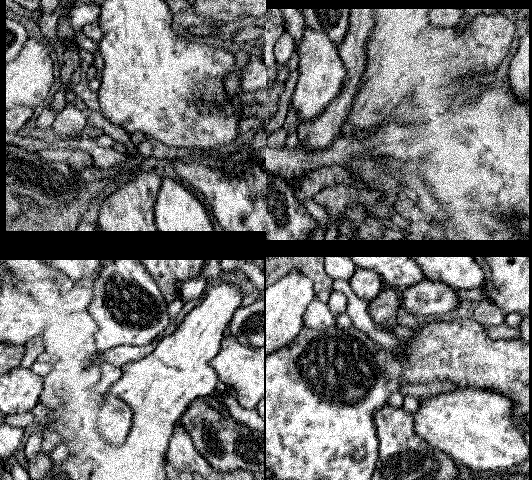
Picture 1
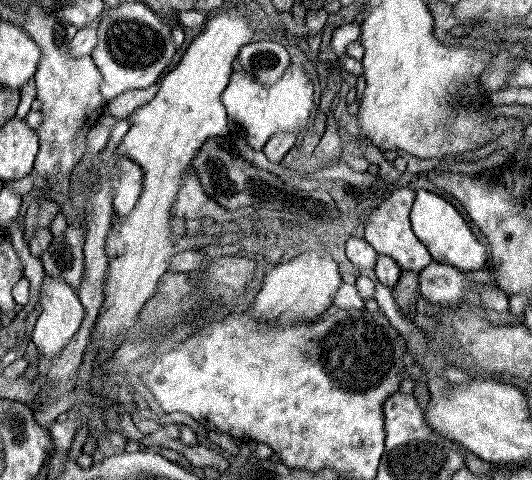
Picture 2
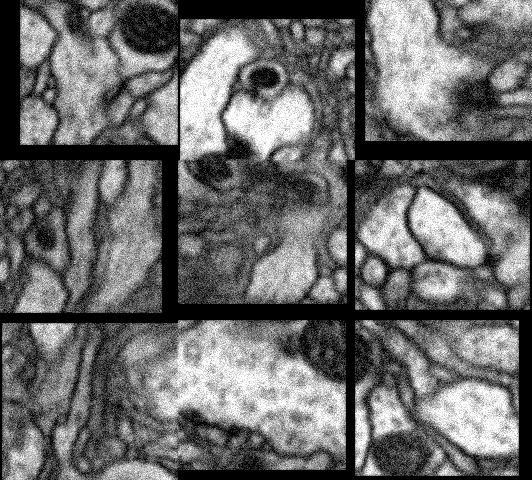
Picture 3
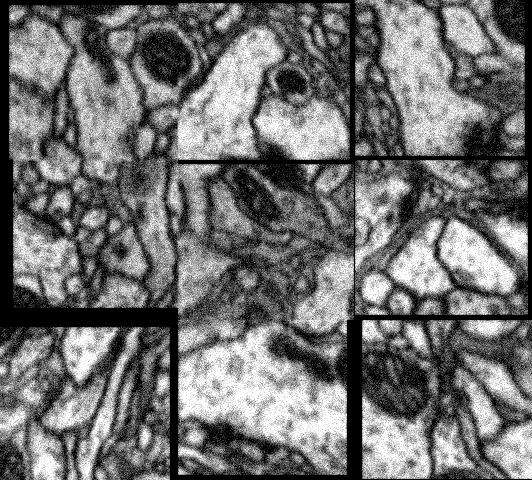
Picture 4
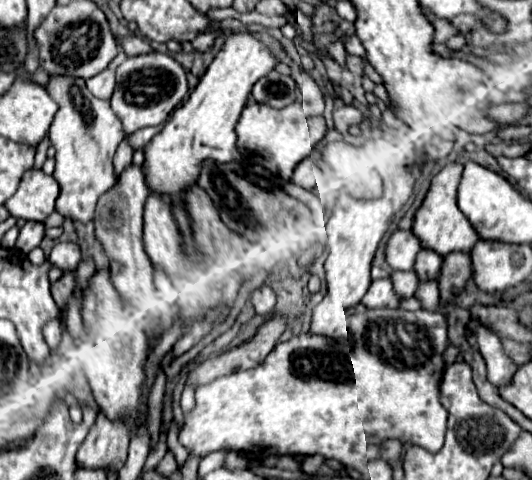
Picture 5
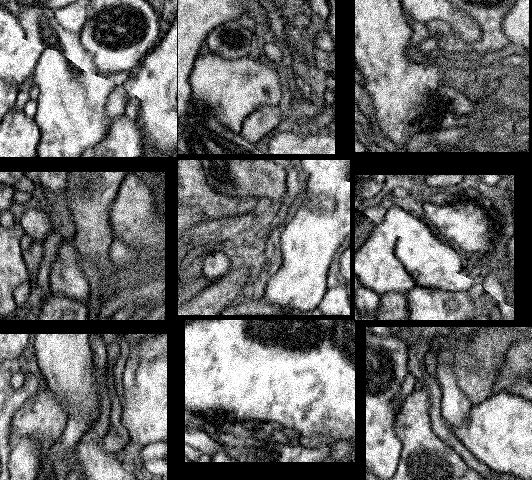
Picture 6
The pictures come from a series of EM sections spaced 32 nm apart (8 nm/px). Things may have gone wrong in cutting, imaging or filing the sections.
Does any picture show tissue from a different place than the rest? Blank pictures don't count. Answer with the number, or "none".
none

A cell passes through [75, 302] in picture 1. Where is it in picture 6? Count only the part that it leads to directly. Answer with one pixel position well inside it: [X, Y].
[73, 17]

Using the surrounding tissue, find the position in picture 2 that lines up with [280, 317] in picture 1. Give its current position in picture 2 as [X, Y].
[302, 293]

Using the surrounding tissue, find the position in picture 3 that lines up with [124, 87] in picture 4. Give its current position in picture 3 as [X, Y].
[105, 60]

